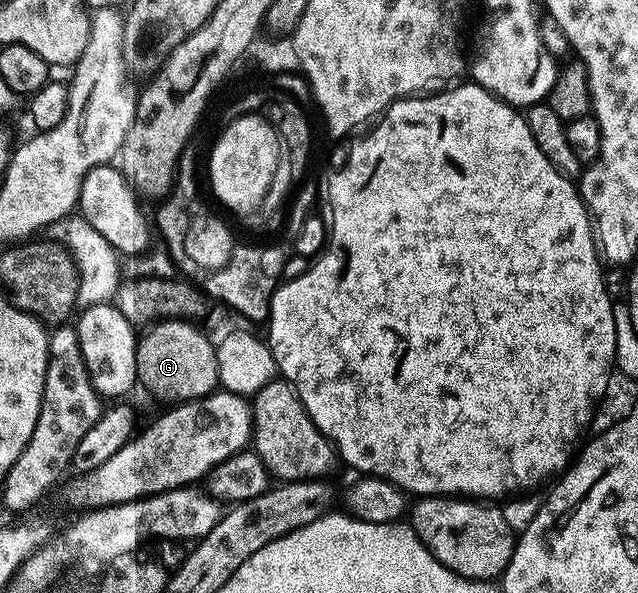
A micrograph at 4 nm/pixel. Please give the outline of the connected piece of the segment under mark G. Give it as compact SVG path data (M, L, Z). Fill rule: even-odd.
M160 320L146 331L147 334L138 339L135 344L137 352L137 372L135 377L140 387L144 386L149 393L163 404L175 404L180 402L193 402L196 398L205 398L209 394L216 393L220 385L218 378L218 362L215 355L216 343L210 342L201 331L198 325L187 320Z

